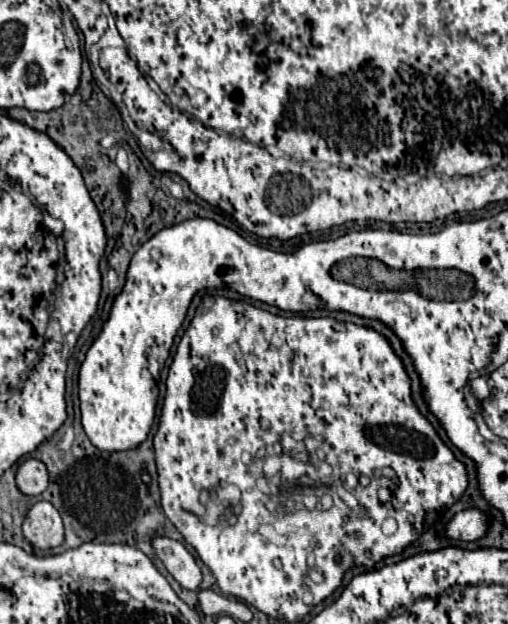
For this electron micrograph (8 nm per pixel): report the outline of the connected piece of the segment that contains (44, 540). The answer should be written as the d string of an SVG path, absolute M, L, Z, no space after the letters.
M48 501L36 503L22 523L22 537L42 551L60 547L64 543L64 527L54 505Z

